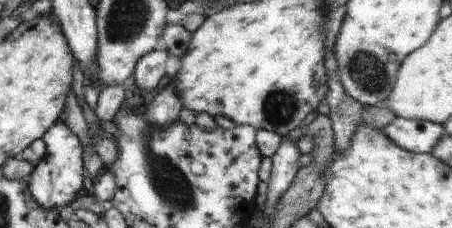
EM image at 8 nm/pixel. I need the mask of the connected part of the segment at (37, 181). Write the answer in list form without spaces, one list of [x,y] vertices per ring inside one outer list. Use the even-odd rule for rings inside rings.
[[[62,120],[45,135],[43,139],[46,145],[46,157],[35,166],[30,175],[28,187],[33,195],[33,199],[45,209],[57,209],[62,205],[68,205],[78,191],[82,189],[84,181],[84,163],[82,163],[82,145],[78,137],[64,125]]]

